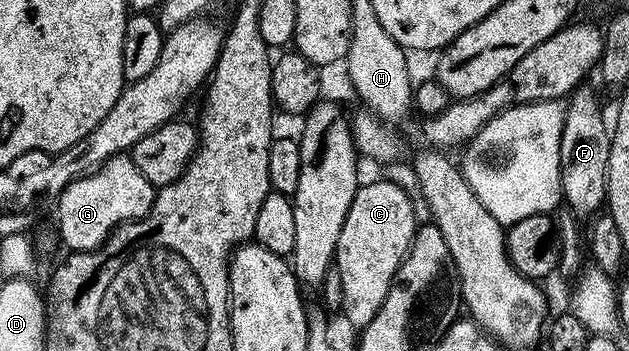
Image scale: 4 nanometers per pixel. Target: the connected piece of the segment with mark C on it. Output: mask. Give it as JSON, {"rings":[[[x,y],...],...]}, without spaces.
{"rings":[[[371,181],[360,184],[357,195],[353,199],[353,203],[349,207],[349,215],[345,215],[345,223],[341,227],[341,235],[339,242],[335,248],[335,260],[333,262],[334,268],[339,271],[339,278],[343,284],[343,307],[341,310],[342,316],[347,316],[347,321],[356,327],[368,325],[373,319],[373,315],[377,315],[377,311],[381,307],[381,303],[385,303],[385,295],[389,295],[389,287],[394,281],[394,276],[397,275],[398,269],[401,267],[403,261],[406,259],[408,253],[411,252],[411,243],[415,238],[417,230],[417,222],[415,223],[415,205],[411,202],[411,197],[399,185],[394,185],[391,181]]]}

